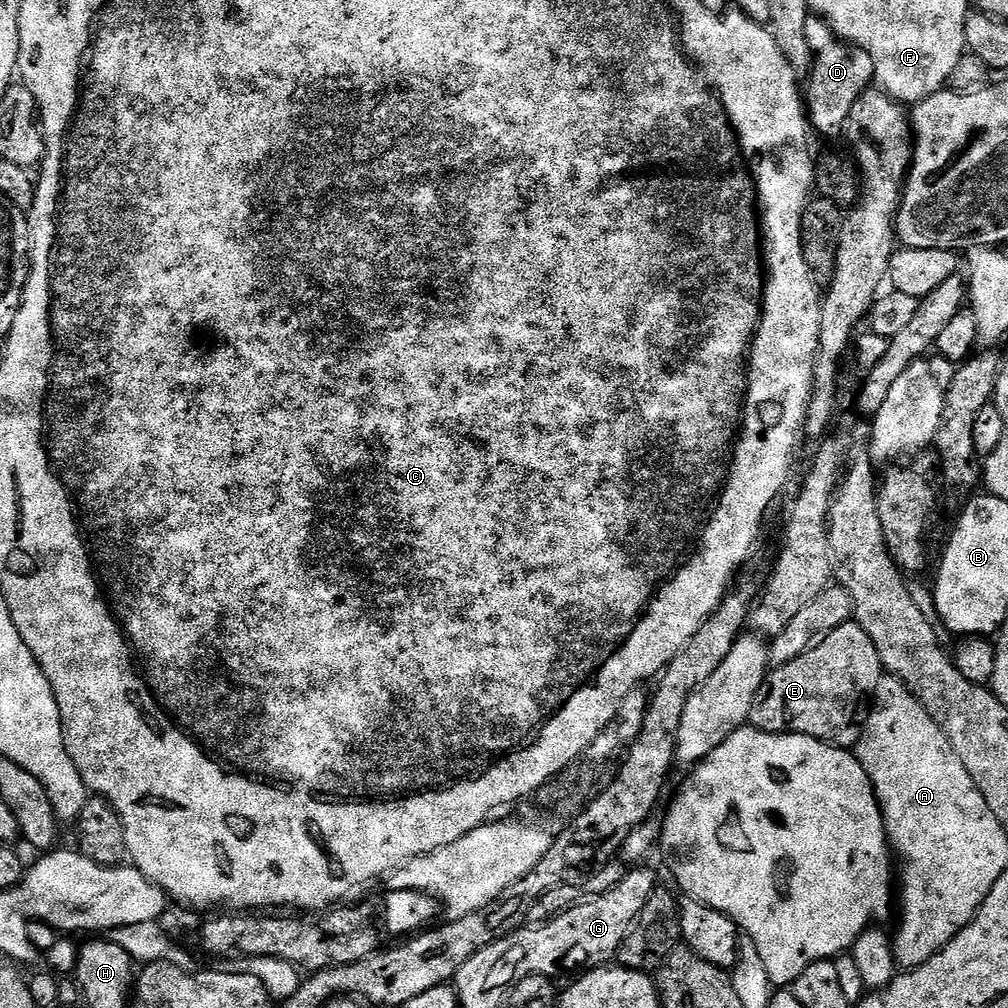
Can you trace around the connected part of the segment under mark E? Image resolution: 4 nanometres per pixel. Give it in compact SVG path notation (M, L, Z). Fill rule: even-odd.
M855 622L843 624L834 630L834 634L822 638L819 646L809 648L806 654L794 658L794 662L786 662L782 667L769 671L754 698L748 724L763 732L797 732L833 744L836 748L855 749L868 721L870 708L865 701L875 693L884 675L884 664L878 658L878 650L874 650L874 642L870 642L870 634Z

